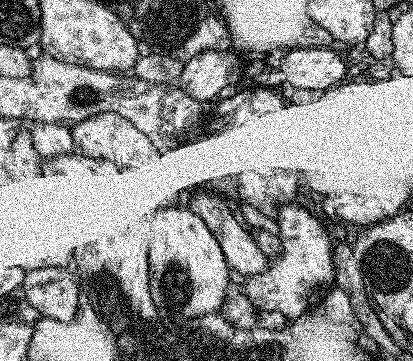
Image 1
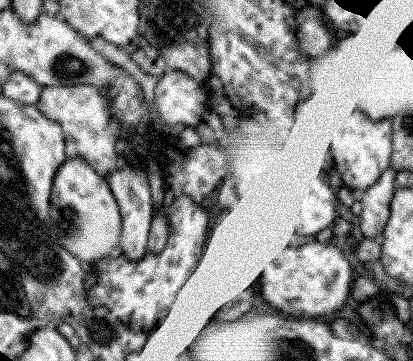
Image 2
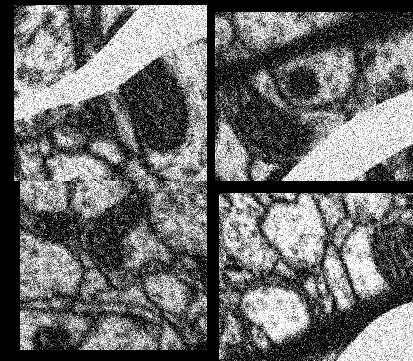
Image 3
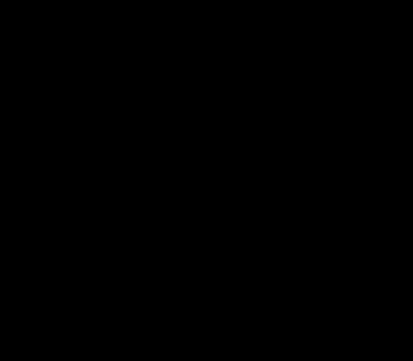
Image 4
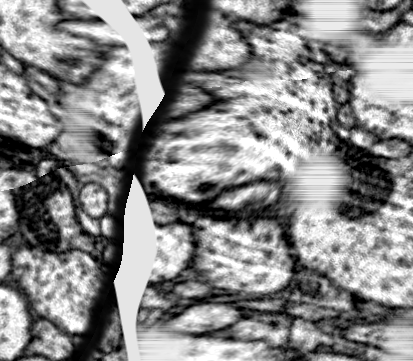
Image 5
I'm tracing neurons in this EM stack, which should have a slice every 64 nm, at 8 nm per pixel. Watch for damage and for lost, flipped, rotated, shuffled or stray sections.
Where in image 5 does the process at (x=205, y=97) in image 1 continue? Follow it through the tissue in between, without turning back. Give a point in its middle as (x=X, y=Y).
(x=94, y=200)

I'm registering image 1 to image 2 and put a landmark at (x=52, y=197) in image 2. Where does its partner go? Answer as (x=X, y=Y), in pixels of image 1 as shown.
(x=148, y=280)

